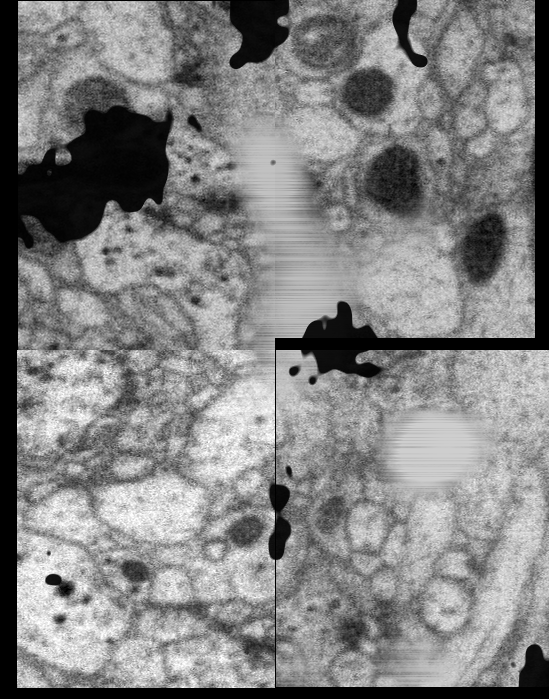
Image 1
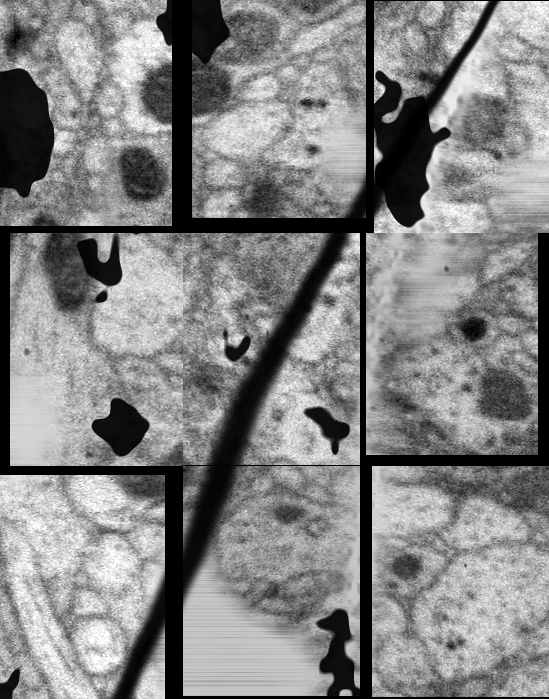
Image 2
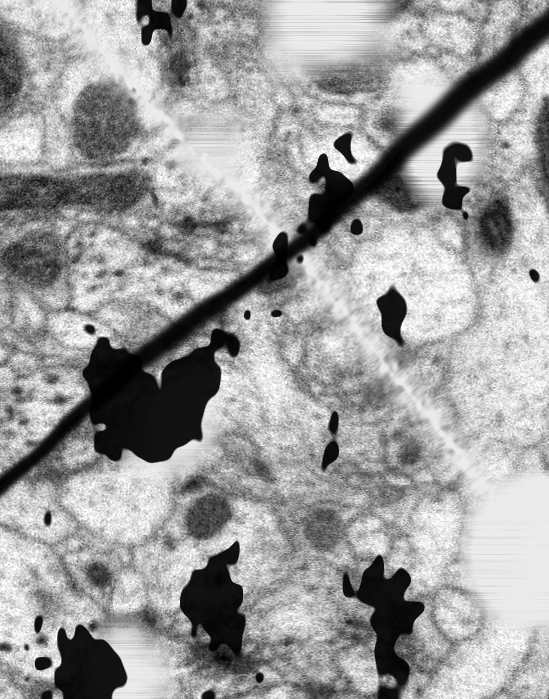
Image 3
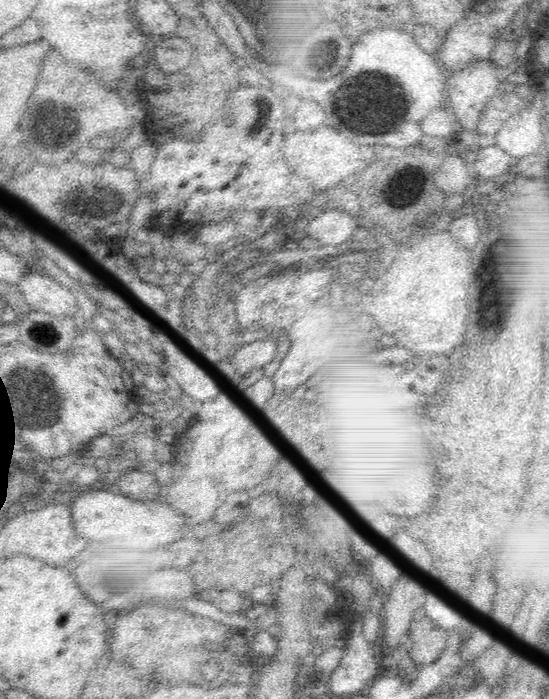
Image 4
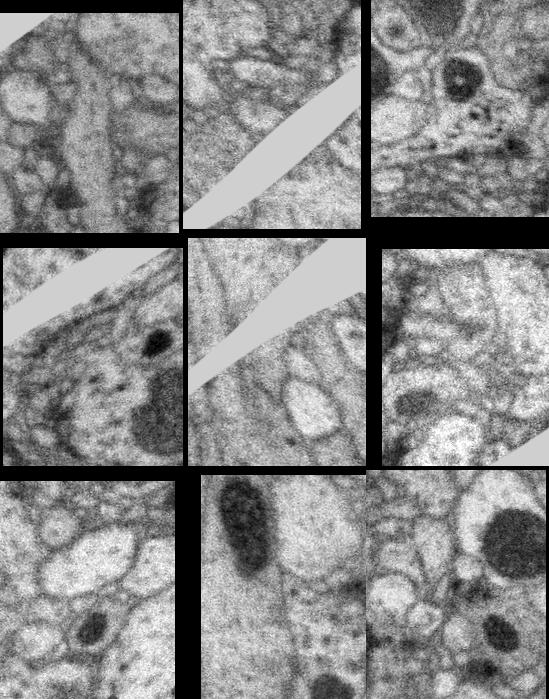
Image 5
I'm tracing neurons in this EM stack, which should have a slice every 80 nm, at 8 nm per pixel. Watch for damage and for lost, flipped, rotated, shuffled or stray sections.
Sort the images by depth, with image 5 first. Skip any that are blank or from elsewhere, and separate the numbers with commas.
5, 4, 2, 1, 3

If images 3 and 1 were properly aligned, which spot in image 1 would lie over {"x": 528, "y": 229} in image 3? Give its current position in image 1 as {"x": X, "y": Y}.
{"x": 519, "y": 232}

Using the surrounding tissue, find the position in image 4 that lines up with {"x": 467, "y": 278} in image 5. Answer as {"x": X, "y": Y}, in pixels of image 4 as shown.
{"x": 64, "y": 64}

